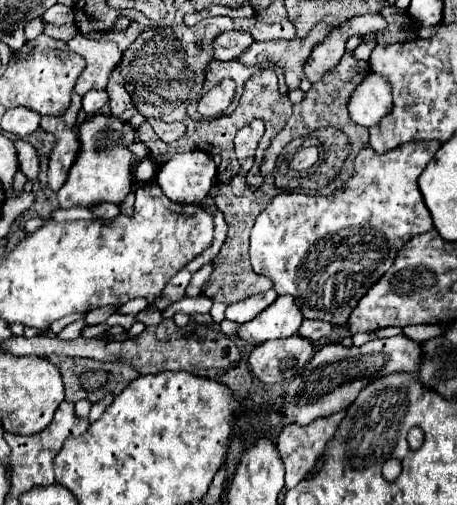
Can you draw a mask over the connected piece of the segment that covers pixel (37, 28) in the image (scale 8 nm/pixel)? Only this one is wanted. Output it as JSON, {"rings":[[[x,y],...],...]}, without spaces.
{"rings":[[[37,18],[37,20],[31,20],[31,22],[25,26],[25,36],[27,36],[27,40],[33,40],[33,38],[37,38],[43,30],[45,30],[45,22],[43,22],[43,18]]]}

